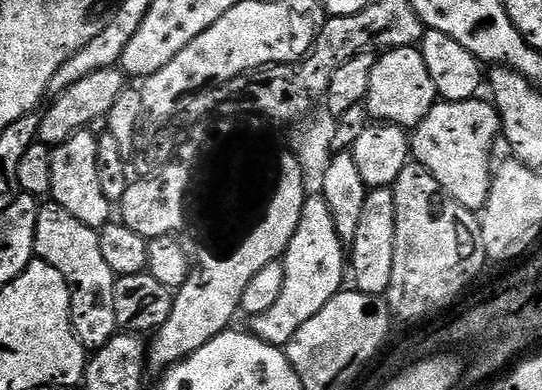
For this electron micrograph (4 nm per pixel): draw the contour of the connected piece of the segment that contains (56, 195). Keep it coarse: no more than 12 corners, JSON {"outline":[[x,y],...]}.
{"outline":[[99,136],[51,148],[50,199],[96,230],[113,220],[97,178]]}

